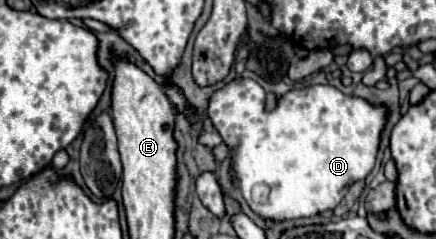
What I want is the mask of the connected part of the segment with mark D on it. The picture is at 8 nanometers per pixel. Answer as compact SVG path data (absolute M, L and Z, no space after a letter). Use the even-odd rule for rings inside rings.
M250 78L235 79L233 83L225 85L223 89L219 89L211 101L209 101L209 117L215 125L215 129L219 131L219 135L223 137L223 141L229 145L229 149L237 149L237 155L235 155L235 177L239 179L239 187L243 191L243 197L247 201L247 205L257 213L261 215L263 219L299 219L299 217L311 217L311 215L317 215L317 213L323 213L323 211L331 211L335 209L341 199L345 197L345 193L349 191L349 187L359 181L359 179L365 179L371 169L375 167L375 161L377 161L377 151L379 151L379 141L381 141L381 133L387 125L387 117L389 117L389 109L385 105L371 105L369 101L361 99L361 97L351 97L351 95L343 95L339 89L331 87L331 85L313 85L313 87L305 87L305 89L293 89L289 93L285 93L281 99L279 99L279 105L277 109L273 111L265 111L265 98L266 92L263 91L263 87L256 81Z

